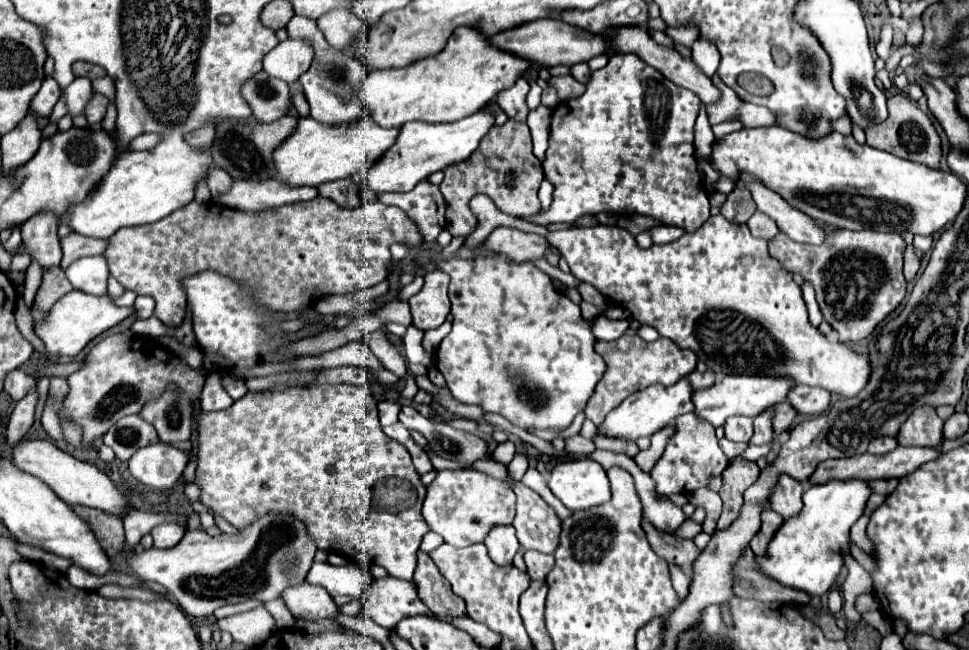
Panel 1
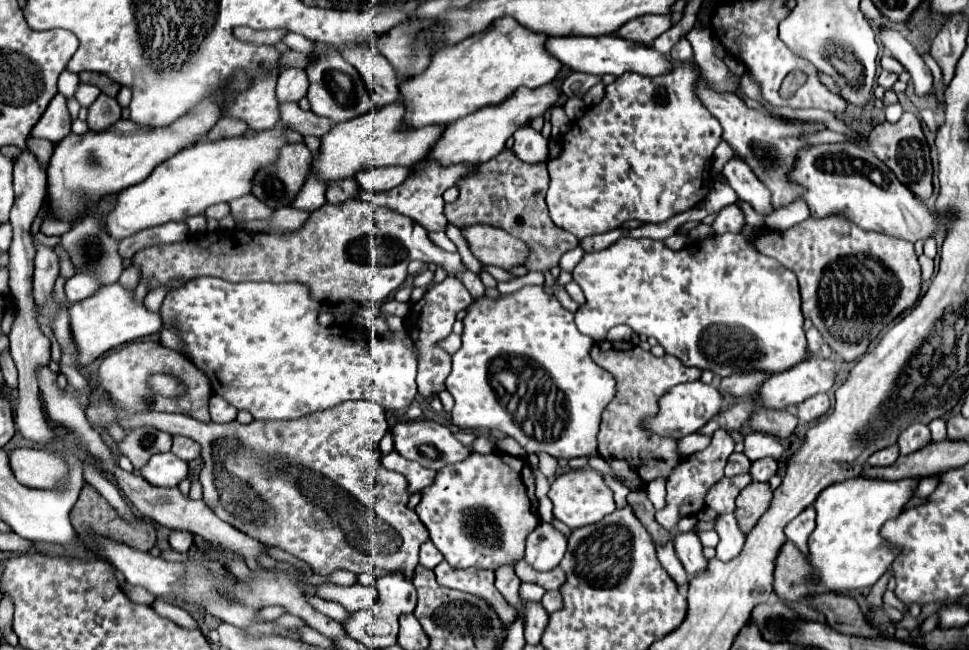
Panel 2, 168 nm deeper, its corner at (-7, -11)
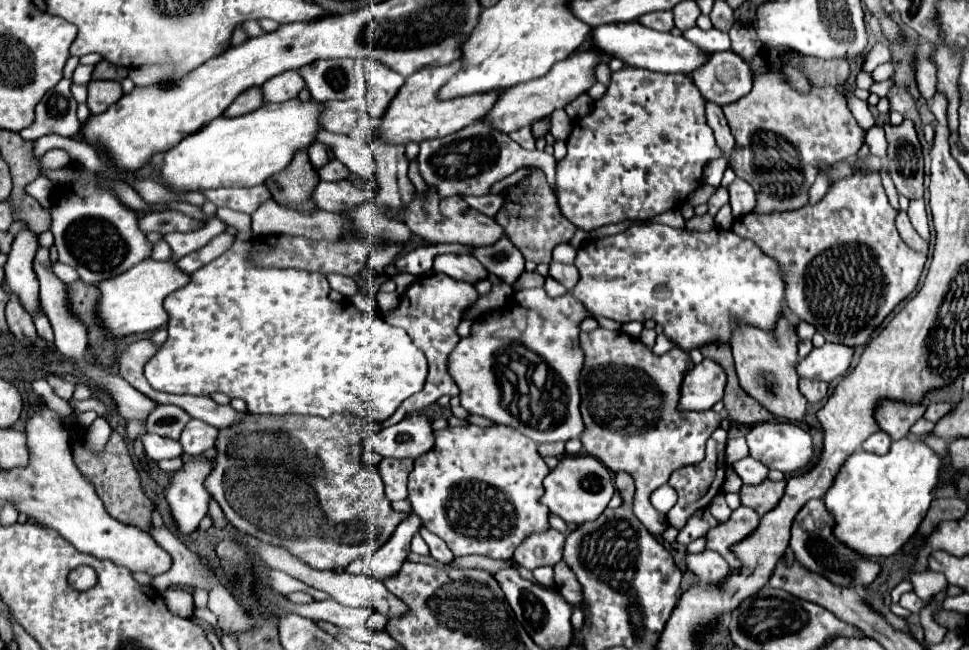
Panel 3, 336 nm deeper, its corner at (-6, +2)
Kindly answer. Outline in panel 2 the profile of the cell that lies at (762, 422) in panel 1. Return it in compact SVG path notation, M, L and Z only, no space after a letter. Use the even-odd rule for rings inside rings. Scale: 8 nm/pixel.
M774 457L758 459L752 463L752 469L750 469L754 481L768 481L776 471L778 471L778 463Z

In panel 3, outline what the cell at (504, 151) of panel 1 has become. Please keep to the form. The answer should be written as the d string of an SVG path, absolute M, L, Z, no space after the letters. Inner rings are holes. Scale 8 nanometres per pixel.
M535 170L535 174L509 188L509 192L505 194L505 204L495 220L503 226L505 232L509 232L509 238L521 250L525 260L531 260L535 264L549 264L553 248L561 242L569 242L577 230L565 216L561 216L557 198L541 170Z

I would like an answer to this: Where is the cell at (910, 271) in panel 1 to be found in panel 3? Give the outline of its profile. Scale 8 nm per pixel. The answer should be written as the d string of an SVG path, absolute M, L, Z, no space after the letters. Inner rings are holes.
M901 210L901 212L897 214L895 226L897 226L897 230L899 230L899 236L901 236L911 248L921 250L921 252L927 252L927 242L913 230L913 226L911 226L911 222L909 222L905 210Z

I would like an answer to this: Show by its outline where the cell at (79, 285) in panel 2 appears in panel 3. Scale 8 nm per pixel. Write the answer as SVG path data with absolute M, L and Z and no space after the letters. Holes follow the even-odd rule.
M53 262L53 264L51 264L51 270L53 270L53 274L55 274L59 280L63 280L65 284L77 280L77 272L75 272L71 266L65 266L65 264L61 264L61 262Z

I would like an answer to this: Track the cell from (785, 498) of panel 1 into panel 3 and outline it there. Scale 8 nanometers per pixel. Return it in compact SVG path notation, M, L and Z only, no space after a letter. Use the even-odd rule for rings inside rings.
M813 500L807 502L791 528L791 544L789 548L795 554L795 560L805 566L809 572L819 574L823 578L827 578L829 582L837 584L837 586L845 586L845 588L865 588L869 586L881 572L881 566L877 562L873 562L871 558L867 558L865 554L857 554L855 550L851 550L849 546L845 546L835 534L833 534L833 516L831 512L825 508L823 500Z

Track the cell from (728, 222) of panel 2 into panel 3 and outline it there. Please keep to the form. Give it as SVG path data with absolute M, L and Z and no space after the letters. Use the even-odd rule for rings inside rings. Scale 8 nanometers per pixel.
M717 188L717 190L713 192L713 196L707 200L709 214L711 214L711 216L715 216L715 214L717 214L717 210L719 210L723 204L727 204L727 202L729 202L729 192L727 192L725 188Z

